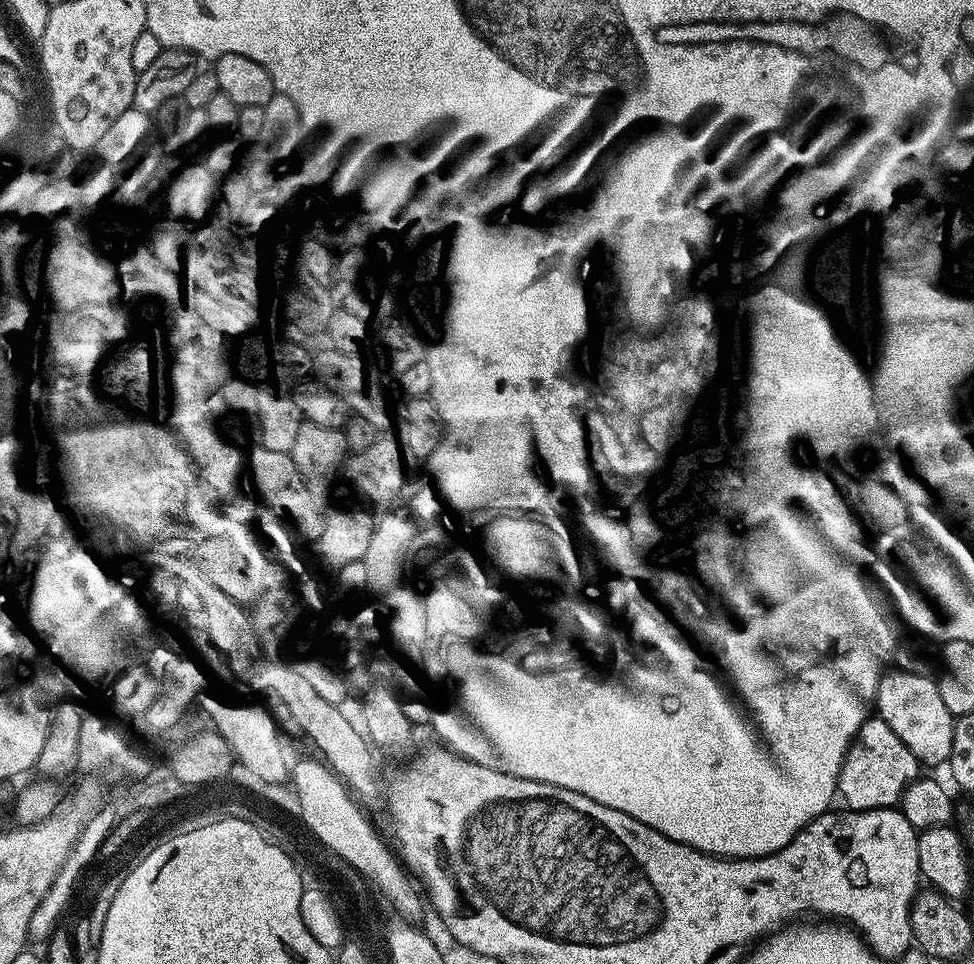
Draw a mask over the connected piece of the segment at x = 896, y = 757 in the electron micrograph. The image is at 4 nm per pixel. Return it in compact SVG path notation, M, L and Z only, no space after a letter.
M880 716L873 717L861 721L837 769L837 791L852 792L850 810L854 813L895 807L905 786L919 775L920 763L914 754L893 735L884 719Z

